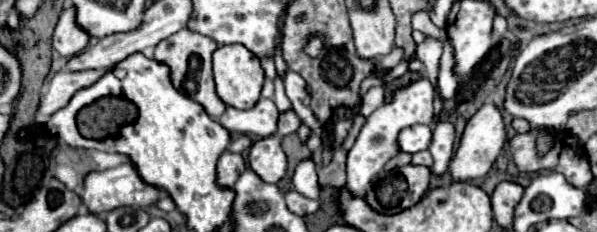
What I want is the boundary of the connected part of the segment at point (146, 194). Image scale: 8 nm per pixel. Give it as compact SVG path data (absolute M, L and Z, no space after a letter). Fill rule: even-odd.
M132 163L106 171L92 171L84 177L82 203L92 215L108 213L124 205L152 205L156 199L158 189L140 181Z

